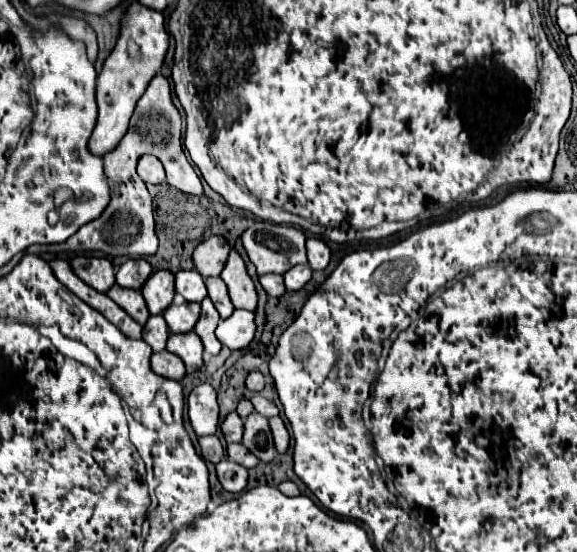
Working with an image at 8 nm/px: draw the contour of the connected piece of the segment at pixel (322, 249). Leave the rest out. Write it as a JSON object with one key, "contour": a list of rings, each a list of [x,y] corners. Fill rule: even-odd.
{"contour":[[[320,238],[306,240],[306,254],[308,254],[308,264],[312,270],[324,270],[330,262],[330,248]]]}

